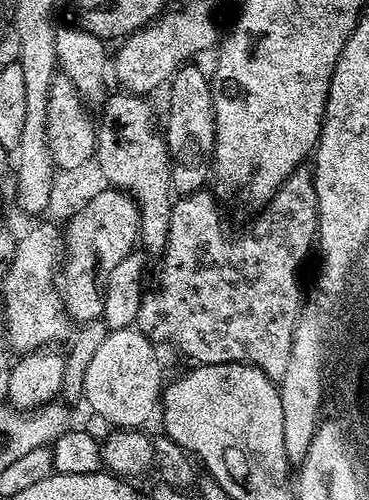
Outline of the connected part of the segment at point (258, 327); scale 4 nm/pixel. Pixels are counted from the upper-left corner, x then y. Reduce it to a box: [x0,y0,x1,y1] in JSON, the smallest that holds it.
[136,167,318,379]

